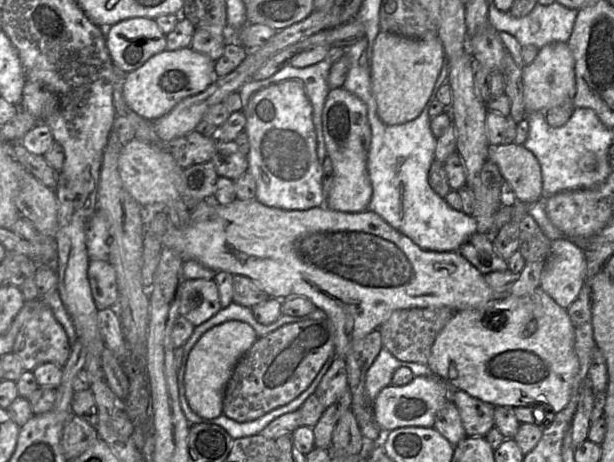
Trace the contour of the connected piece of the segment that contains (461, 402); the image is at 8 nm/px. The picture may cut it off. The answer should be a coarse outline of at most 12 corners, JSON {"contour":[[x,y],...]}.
{"contour":[[462,390],[450,391],[467,436],[494,427],[494,407]]}

